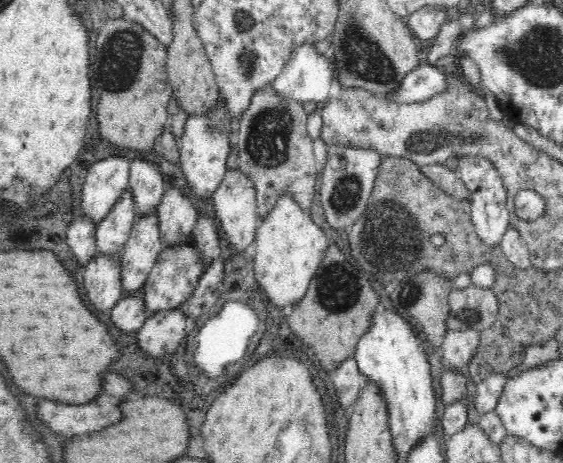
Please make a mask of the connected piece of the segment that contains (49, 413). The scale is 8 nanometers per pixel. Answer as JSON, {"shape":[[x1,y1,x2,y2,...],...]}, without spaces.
{"shape":[[109,372,109,374,103,376,103,386,101,386,99,396,95,396,91,402,85,402,79,404,79,406,67,406,67,404,43,400,43,404,35,412,35,418,39,422,43,422,44,429,47,431,51,429,53,432,65,434,69,437,87,434,99,430,101,427,107,426,108,423,115,422,115,418,119,418,119,410,115,410,115,406,124,397,123,394,127,390,131,390,131,384]]}

